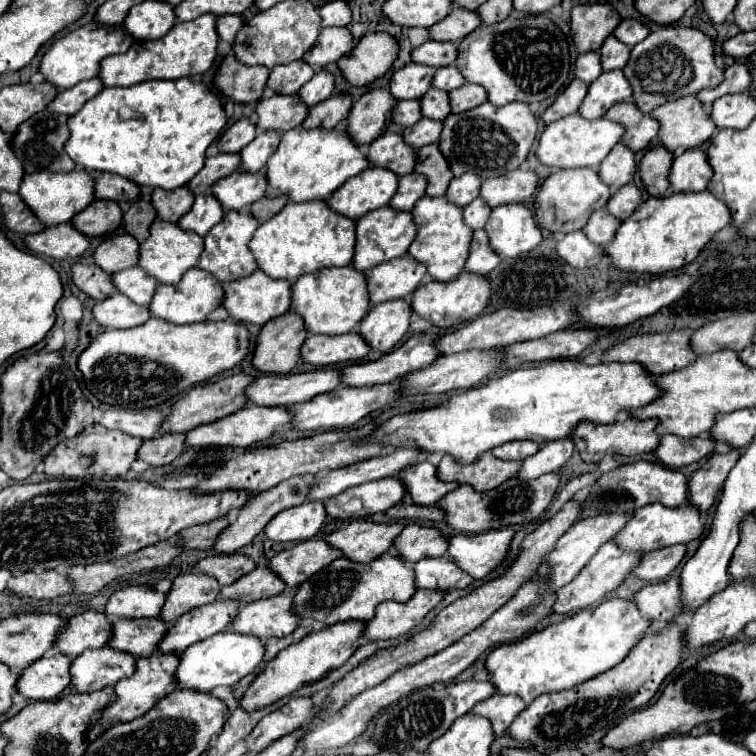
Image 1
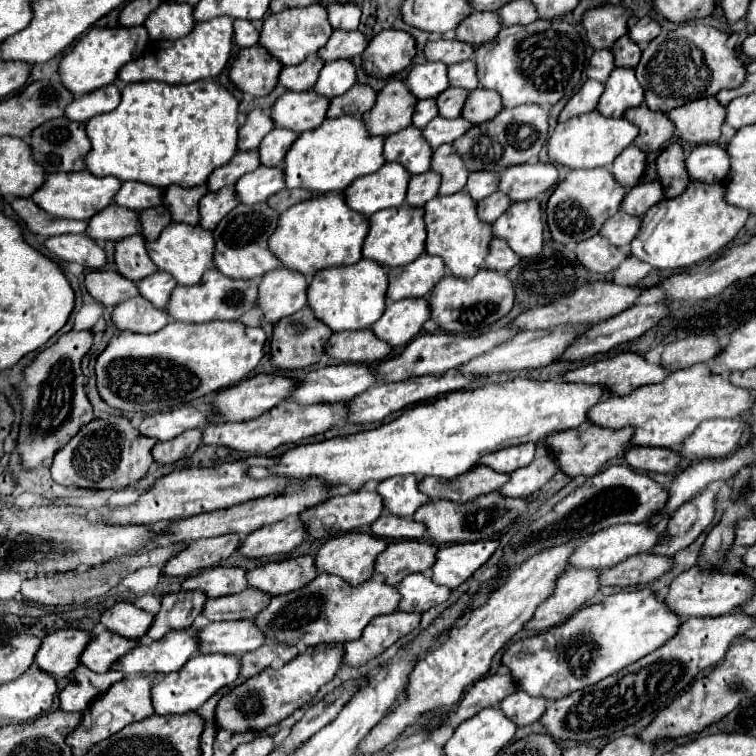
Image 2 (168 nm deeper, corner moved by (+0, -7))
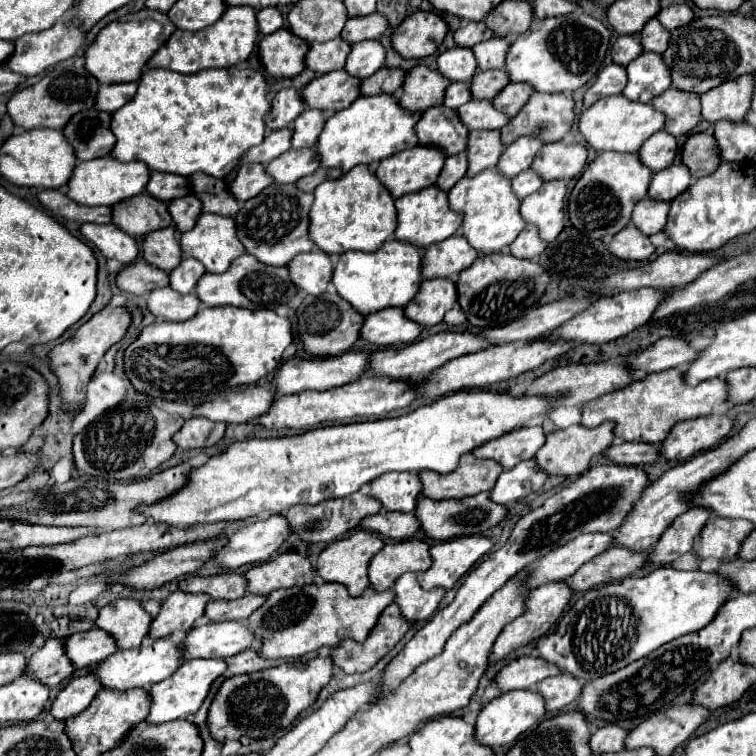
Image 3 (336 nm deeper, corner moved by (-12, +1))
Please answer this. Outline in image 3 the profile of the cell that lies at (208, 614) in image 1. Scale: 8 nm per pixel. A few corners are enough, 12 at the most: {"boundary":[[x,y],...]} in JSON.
{"boundary":[[180,643],[116,651],[94,675],[106,689],[150,689],[170,677]]}

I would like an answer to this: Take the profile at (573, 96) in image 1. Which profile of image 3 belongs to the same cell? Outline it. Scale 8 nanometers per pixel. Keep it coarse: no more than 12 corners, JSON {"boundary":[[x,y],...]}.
{"boundary":[[606,65],[584,95],[588,109],[598,99],[620,95],[626,67]]}

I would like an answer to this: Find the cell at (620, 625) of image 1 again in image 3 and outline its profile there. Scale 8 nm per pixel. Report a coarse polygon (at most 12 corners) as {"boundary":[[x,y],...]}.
{"boundary":[[660,567],[586,591],[542,659],[618,671],[712,621],[736,587]]}

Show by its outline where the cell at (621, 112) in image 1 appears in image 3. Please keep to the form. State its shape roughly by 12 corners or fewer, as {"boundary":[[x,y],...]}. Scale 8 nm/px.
{"boundary":[[676,87],[652,105],[666,131],[690,133],[700,121],[700,95]]}

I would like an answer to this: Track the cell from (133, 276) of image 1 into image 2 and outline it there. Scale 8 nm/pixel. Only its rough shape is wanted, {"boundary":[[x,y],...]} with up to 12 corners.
{"boundary":[[156,271],[144,277],[138,291],[158,309],[164,309],[176,281]]}

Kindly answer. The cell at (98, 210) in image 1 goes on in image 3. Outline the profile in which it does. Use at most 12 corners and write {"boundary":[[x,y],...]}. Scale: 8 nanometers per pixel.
{"boundary":[[140,193],[114,205],[112,223],[132,237],[168,227],[164,201]]}

